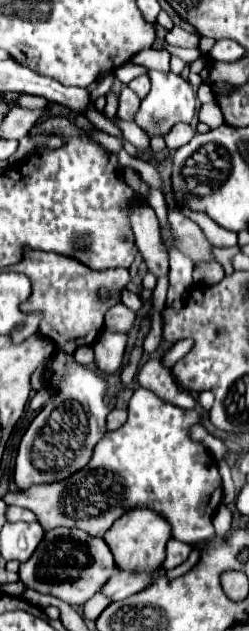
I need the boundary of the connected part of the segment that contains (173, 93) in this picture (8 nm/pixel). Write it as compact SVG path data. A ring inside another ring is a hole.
M149 69L151 77L151 91L141 101L139 111L135 113L135 123L149 135L149 137L165 137L177 123L191 123L197 115L197 95L189 81L185 81L181 75L175 73L163 73L157 69Z

